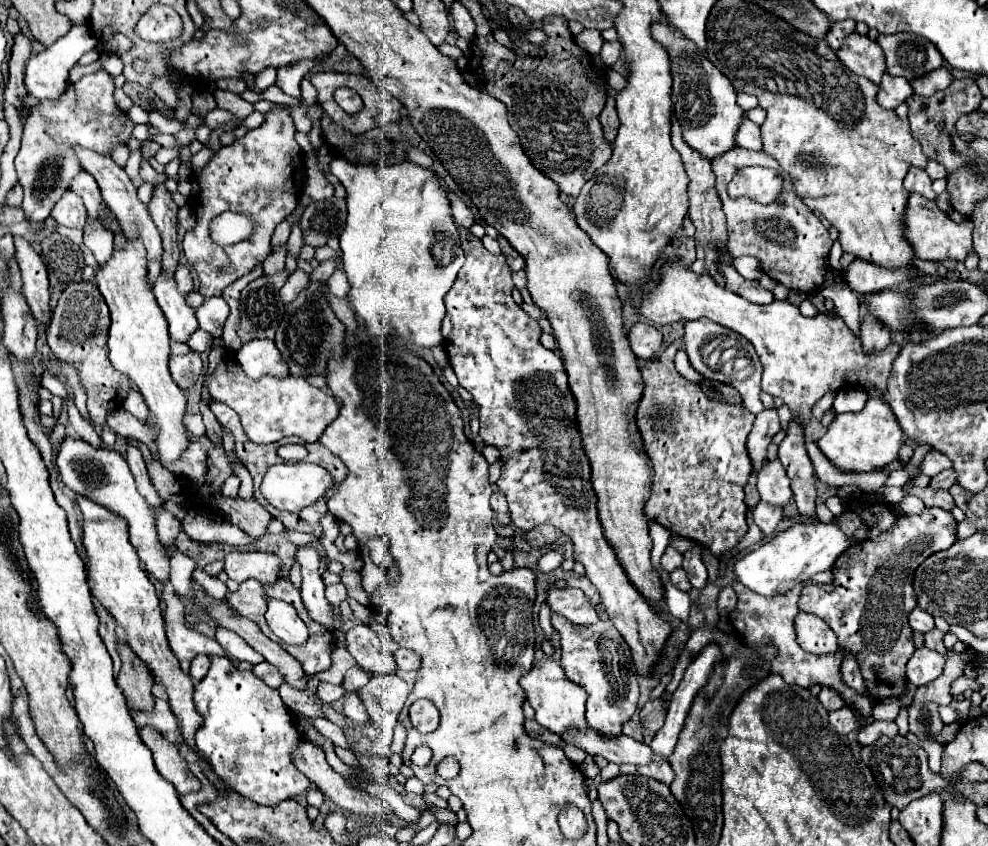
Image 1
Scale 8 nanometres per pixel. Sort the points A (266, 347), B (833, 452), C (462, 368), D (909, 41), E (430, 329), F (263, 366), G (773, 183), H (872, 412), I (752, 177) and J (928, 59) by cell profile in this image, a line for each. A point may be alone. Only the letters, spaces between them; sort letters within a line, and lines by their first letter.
A F
B H
C
D J
E
G I

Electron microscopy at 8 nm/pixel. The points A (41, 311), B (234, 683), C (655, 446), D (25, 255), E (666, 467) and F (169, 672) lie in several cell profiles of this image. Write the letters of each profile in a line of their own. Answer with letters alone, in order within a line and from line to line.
A D
B
C E
F

